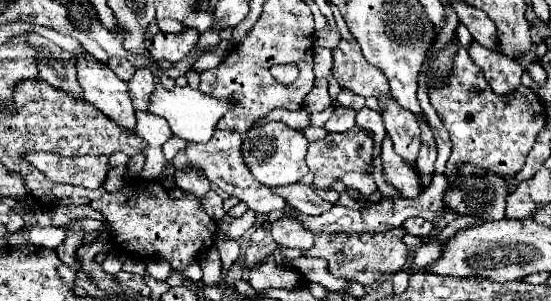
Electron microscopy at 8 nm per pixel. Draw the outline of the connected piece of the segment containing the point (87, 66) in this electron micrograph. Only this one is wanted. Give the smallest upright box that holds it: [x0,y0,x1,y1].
[77,54,135,132]

